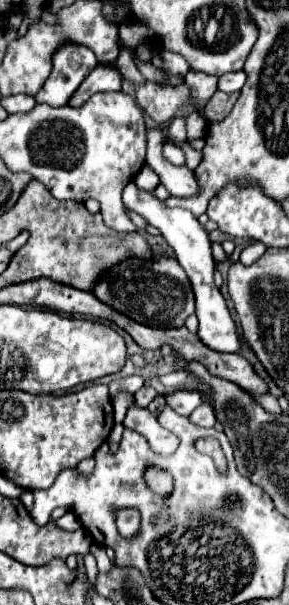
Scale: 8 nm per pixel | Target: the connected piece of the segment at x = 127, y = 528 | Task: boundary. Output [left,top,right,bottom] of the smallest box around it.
[115,508,141,538]

